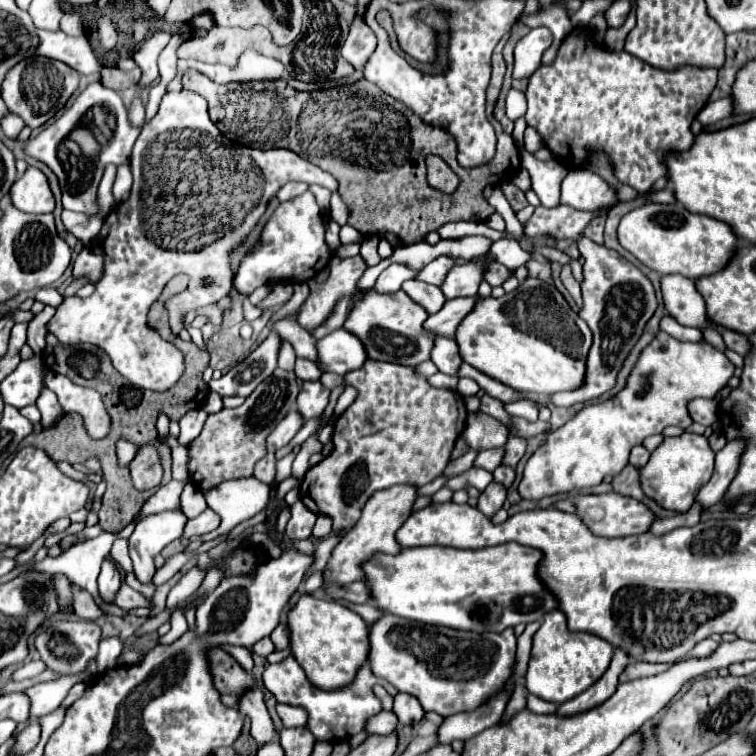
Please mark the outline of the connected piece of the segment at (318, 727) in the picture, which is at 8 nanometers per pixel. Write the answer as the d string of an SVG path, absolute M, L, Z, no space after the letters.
M288 655L280 663L268 665L262 675L262 681L264 681L266 689L276 697L278 703L300 705L308 711L310 721L306 725L318 741L336 741L336 739L344 739L344 737L352 737L352 735L360 733L366 727L366 721L382 711L382 701L372 691L374 685L382 685L392 697L398 693L398 689L394 685L376 677L370 671L368 663L364 663L364 667L360 667L358 679L354 679L354 683L350 687L344 687L342 691L322 691L306 679L306 673L302 671L302 667L298 665L298 661L292 655Z

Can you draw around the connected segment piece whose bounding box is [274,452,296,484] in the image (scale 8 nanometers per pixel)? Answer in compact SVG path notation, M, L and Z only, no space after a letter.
M291 452L284 458L276 462L276 475L274 482L281 483L286 477L289 477L292 473L292 464L296 455Z

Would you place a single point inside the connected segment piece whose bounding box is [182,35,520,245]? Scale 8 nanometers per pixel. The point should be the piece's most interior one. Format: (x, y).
(381, 175)

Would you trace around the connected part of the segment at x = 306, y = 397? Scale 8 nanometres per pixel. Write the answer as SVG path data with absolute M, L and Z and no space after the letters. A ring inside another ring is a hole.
M308 381L302 385L298 395L298 413L308 421L320 417L324 407L328 405L330 391L320 385L320 381Z

